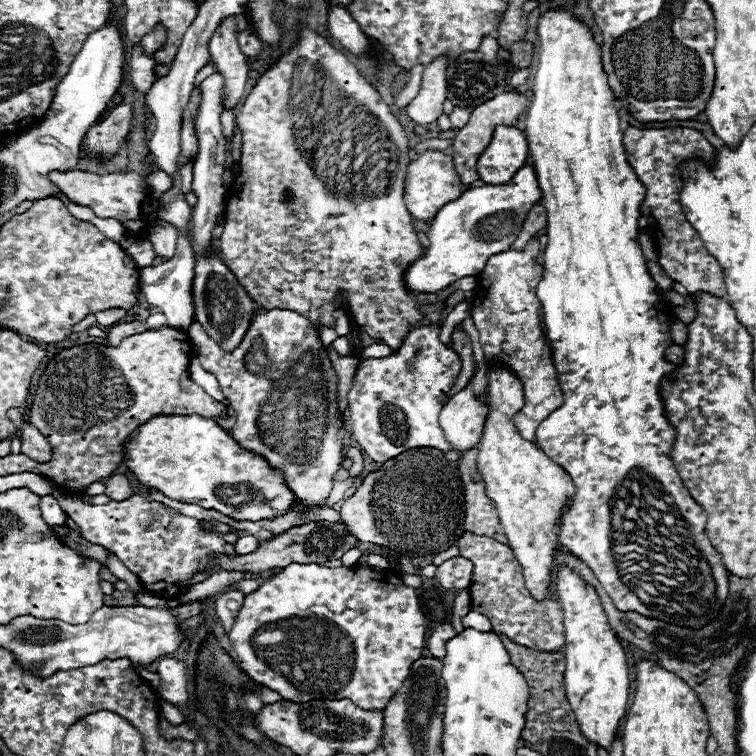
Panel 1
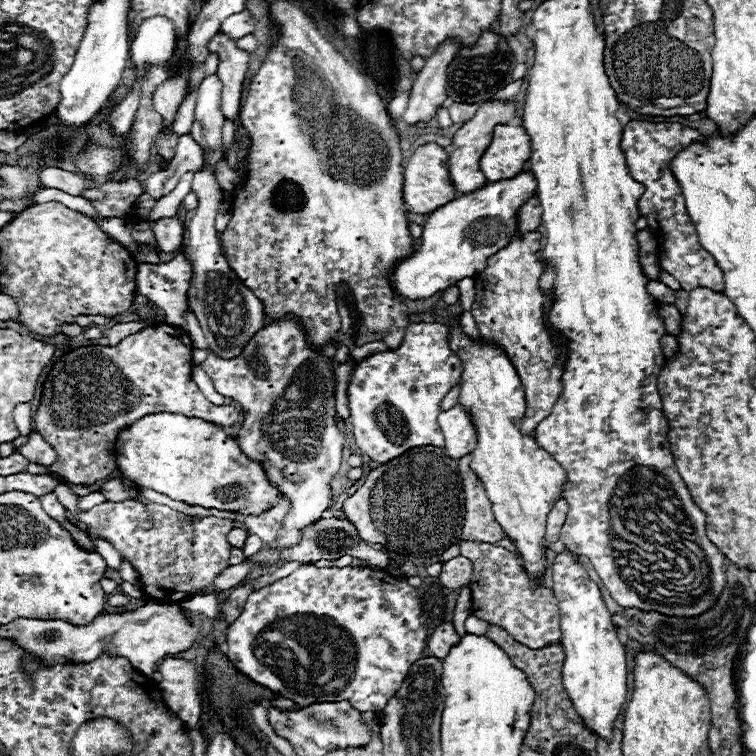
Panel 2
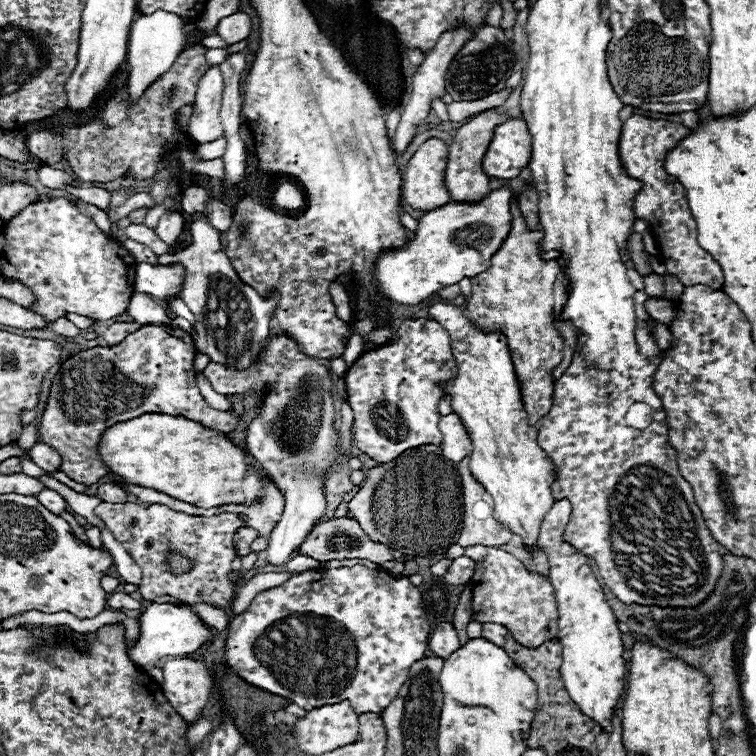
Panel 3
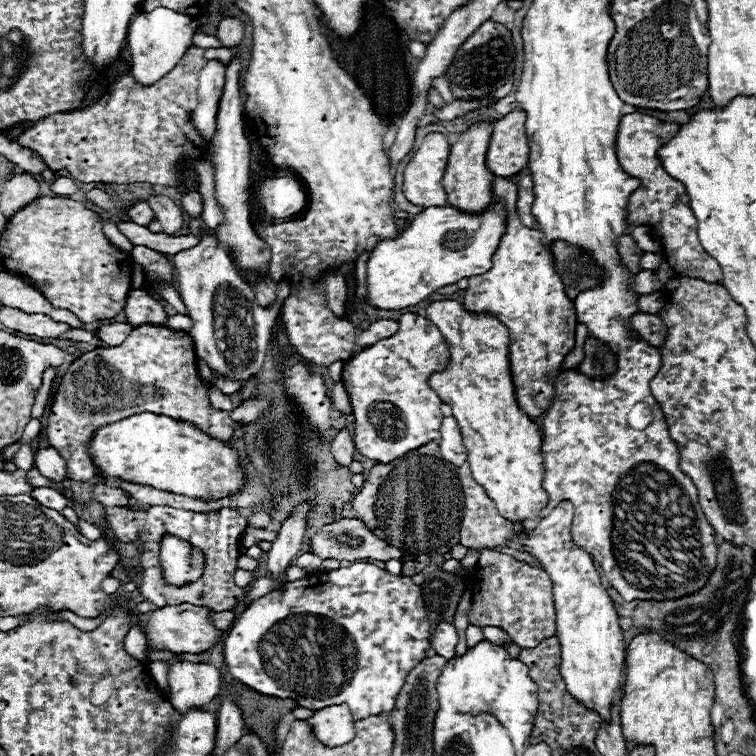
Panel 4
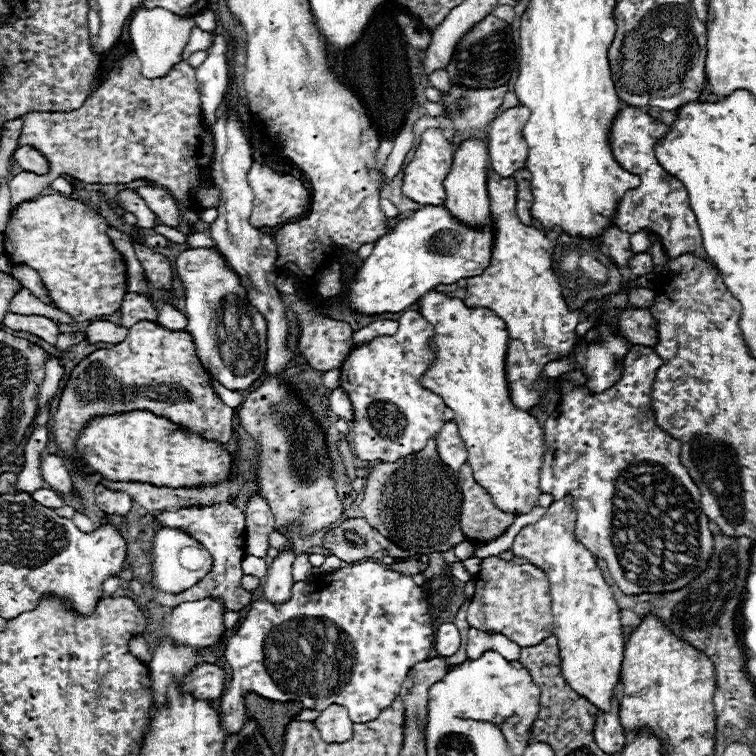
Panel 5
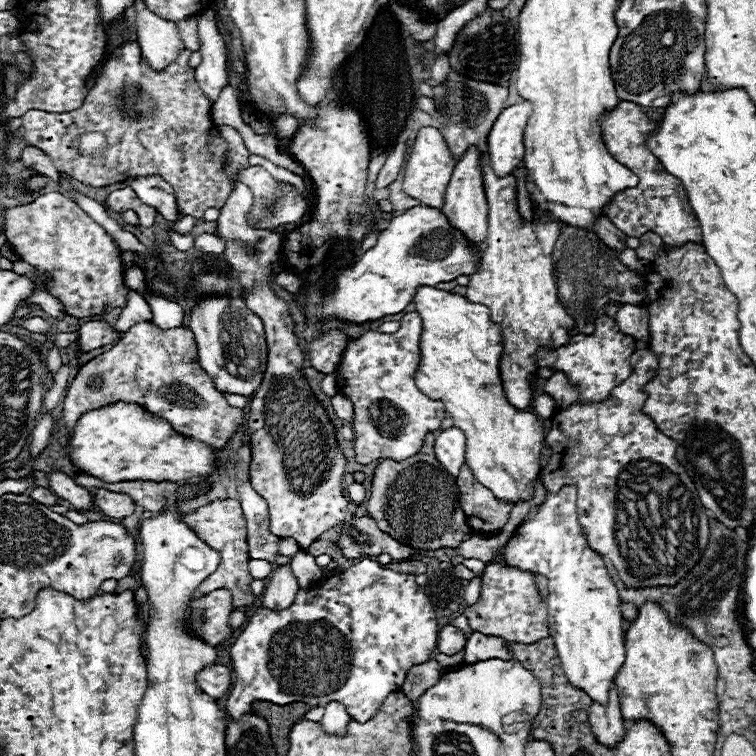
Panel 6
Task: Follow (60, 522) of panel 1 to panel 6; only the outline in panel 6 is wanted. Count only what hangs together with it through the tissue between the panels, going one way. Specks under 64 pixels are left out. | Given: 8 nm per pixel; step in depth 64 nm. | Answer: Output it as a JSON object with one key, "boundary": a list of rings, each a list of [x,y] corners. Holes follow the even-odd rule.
{"boundary":[[[38,486],[38,488],[34,488],[34,490],[30,492],[30,496],[32,496],[34,500],[38,500],[40,504],[46,504],[46,506],[54,506],[54,504],[56,504],[56,494],[54,494],[50,488]]]}

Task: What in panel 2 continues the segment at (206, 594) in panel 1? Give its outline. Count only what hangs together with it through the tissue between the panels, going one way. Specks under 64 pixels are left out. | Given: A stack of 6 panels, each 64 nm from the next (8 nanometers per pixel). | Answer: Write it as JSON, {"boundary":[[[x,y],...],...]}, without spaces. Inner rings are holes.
{"boundary":[[[244,560],[244,562],[240,562],[238,566],[232,566],[232,570],[226,568],[226,570],[214,580],[214,586],[216,586],[218,590],[230,590],[232,586],[240,584],[240,582],[248,576],[250,570],[252,570],[252,562],[250,562],[250,560]]]}

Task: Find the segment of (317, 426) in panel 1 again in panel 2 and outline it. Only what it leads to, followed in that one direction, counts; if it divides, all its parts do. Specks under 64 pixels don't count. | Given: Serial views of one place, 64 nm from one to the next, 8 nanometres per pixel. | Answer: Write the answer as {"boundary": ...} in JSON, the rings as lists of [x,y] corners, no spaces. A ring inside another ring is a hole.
{"boundary":[[[191,311],[184,314],[186,326],[183,327],[186,334],[192,338],[196,348],[202,348],[208,352],[206,362],[202,364],[202,370],[210,376],[216,392],[222,396],[230,396],[242,404],[246,410],[244,426],[238,436],[238,444],[246,456],[260,462],[268,474],[268,478],[278,484],[278,490],[286,496],[290,502],[290,512],[282,526],[282,536],[276,538],[278,548],[288,548],[290,544],[298,544],[302,536],[302,528],[314,524],[324,510],[330,508],[330,480],[338,472],[342,462],[342,444],[344,434],[338,430],[336,422],[336,400],[324,400],[334,398],[334,372],[330,370],[328,358],[312,348],[308,348],[304,340],[304,332],[300,330],[300,322],[292,316],[278,320],[274,324],[266,324],[246,346],[242,356],[232,360],[222,360],[214,356],[204,342],[204,332],[198,320]]]}

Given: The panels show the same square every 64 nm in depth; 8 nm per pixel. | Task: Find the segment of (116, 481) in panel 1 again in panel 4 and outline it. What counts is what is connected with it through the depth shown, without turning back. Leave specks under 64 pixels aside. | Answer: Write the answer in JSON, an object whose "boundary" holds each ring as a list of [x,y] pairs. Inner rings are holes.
{"boundary":[[[98,484],[94,488],[94,500],[102,506],[120,506],[120,508],[130,506],[130,496],[124,490],[108,488],[104,484]]]}

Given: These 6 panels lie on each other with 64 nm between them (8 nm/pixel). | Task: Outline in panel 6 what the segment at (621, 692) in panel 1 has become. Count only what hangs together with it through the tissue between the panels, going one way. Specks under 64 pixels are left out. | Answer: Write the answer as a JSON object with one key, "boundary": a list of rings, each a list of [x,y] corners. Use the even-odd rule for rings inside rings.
{"boundary":[[[574,484],[562,486],[556,494],[546,494],[546,500],[538,504],[538,512],[526,524],[520,524],[512,534],[506,550],[504,562],[522,568],[528,572],[542,574],[548,580],[548,632],[554,640],[558,656],[562,660],[562,670],[568,676],[570,684],[582,688],[594,702],[606,704],[608,690],[614,686],[614,676],[624,664],[624,628],[622,628],[622,612],[620,612],[620,596],[618,588],[608,574],[608,568],[598,552],[594,552],[586,536],[582,532],[578,512],[576,512],[576,488]]]}

